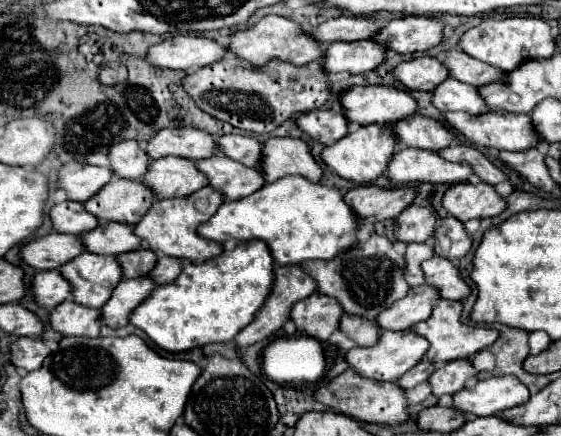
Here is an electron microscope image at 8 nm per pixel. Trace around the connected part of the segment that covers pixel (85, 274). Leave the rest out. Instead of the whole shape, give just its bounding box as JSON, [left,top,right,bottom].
[59,252,121,308]

